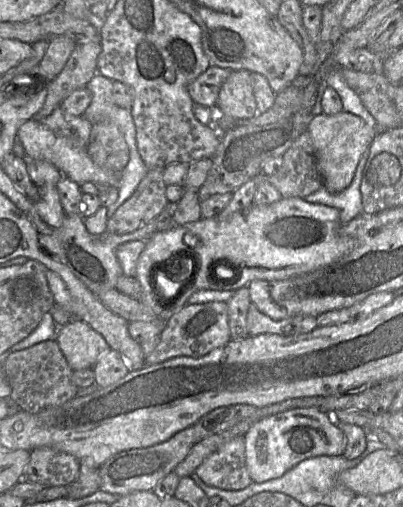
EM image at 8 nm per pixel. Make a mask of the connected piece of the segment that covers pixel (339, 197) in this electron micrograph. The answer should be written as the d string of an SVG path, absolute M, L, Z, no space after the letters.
M369 148L361 156L354 177L344 190L331 193L324 186L304 199L310 203L337 208L341 224L347 223L362 213L362 195L360 190L363 169L369 155Z

